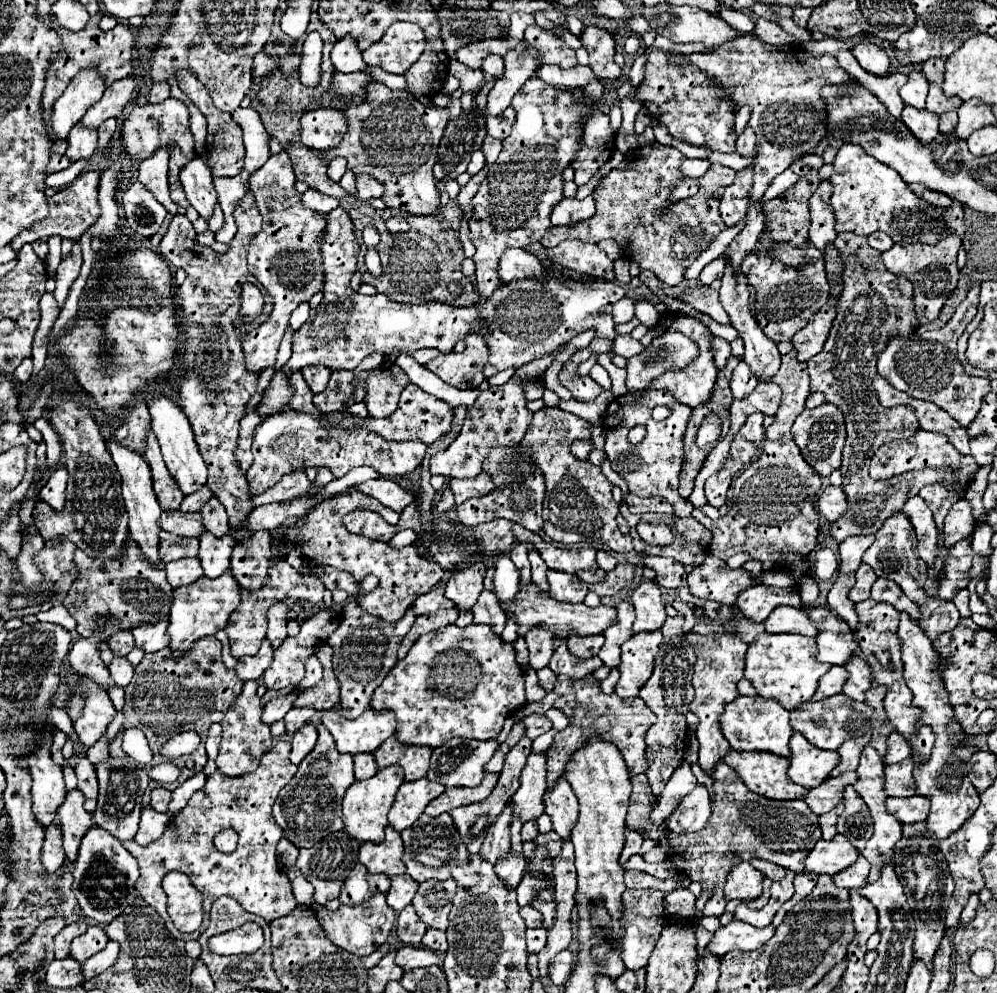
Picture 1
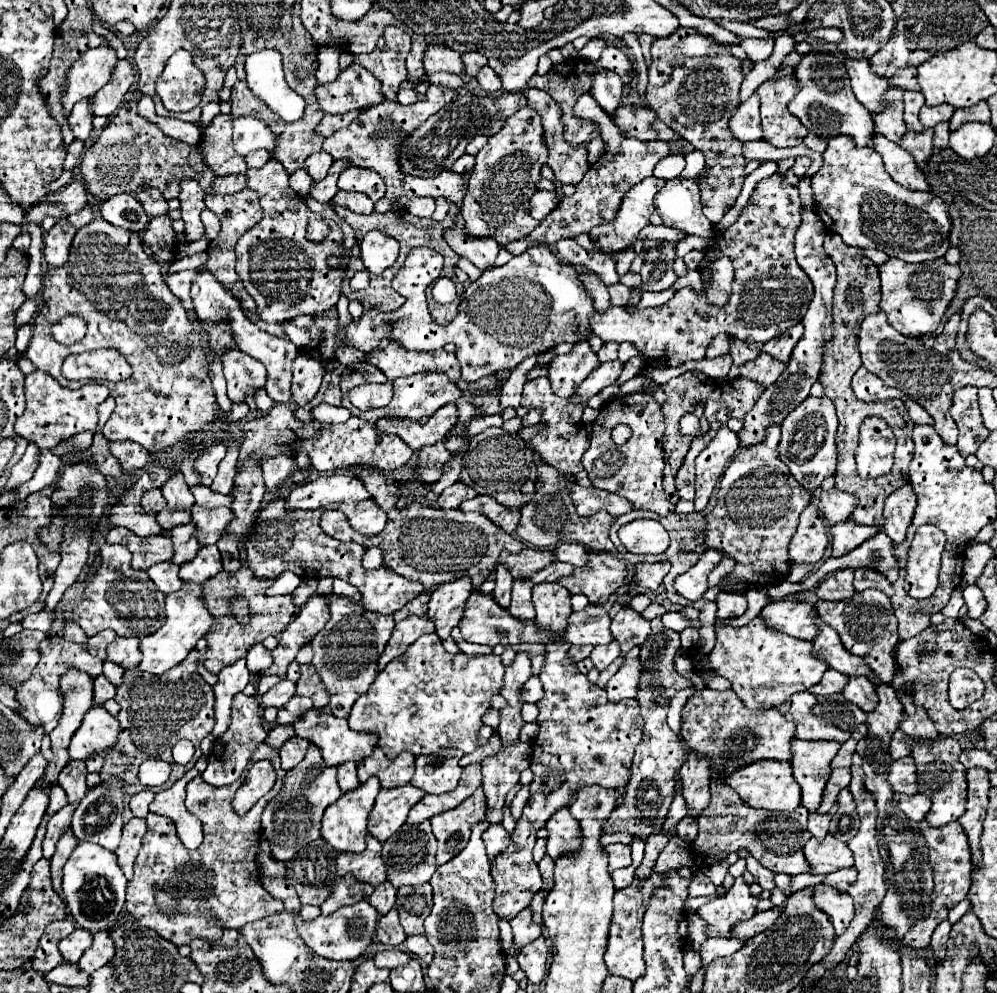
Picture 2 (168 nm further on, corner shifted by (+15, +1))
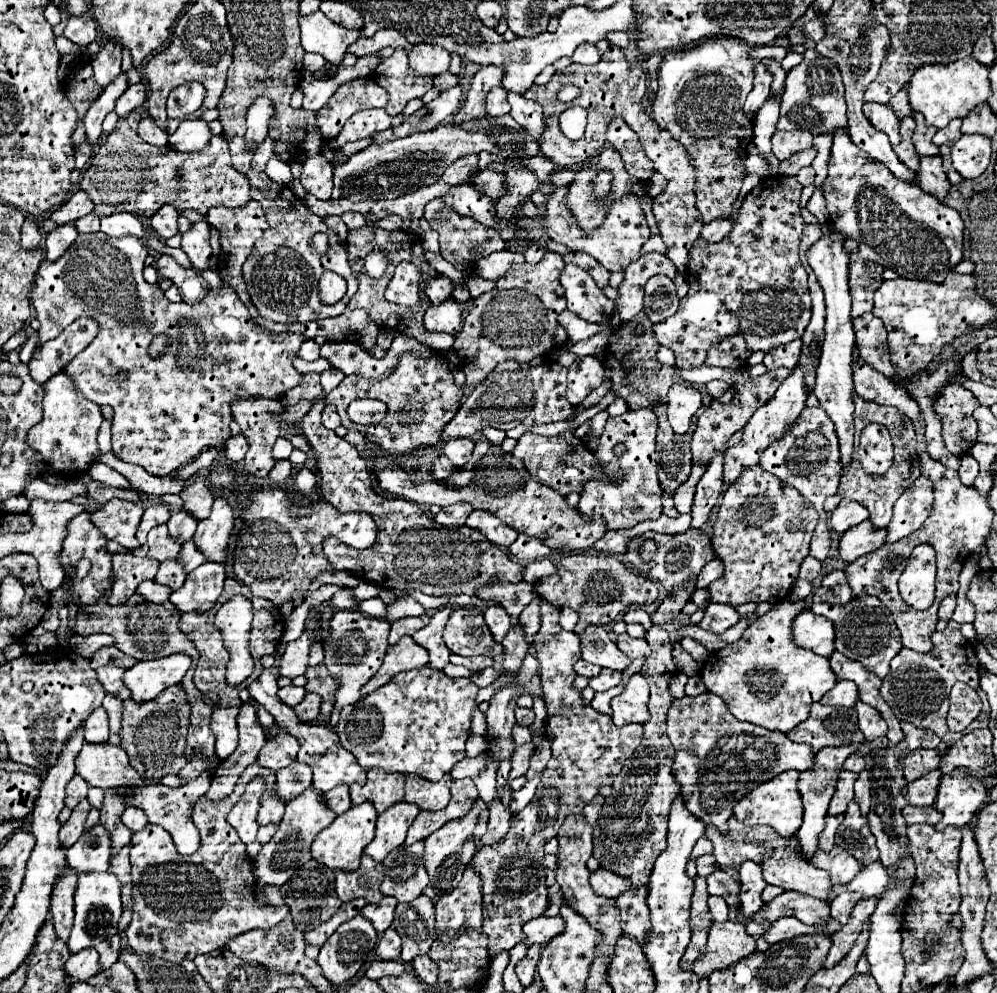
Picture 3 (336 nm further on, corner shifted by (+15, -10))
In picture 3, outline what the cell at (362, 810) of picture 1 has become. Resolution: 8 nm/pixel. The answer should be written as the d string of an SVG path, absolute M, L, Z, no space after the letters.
M368 801L350 807L344 815L338 815L324 831L320 831L316 835L316 841L312 843L312 857L330 869L344 869L344 871L358 869L362 851L374 837L376 817L378 817L378 813L372 807L372 803L368 803Z

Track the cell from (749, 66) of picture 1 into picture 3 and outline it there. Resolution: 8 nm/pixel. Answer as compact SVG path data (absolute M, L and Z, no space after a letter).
M776 131L772 135L772 151L780 161L808 147L812 147L812 133L808 131Z

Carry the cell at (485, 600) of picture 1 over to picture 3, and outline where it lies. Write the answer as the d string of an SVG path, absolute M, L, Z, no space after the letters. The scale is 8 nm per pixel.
M452 655L450 657L450 663L456 663L456 665L464 665L466 669L470 669L472 673L476 673L476 671L482 671L482 669L486 669L486 667L492 667L494 665L494 661L492 661L492 657L460 657L460 655Z

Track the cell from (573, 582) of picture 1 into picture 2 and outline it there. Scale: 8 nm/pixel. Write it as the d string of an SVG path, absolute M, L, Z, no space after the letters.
M558 582L536 584L532 588L532 600L536 608L536 628L540 634L548 634L550 640L544 648L546 660L540 672L544 698L536 704L540 710L540 734L534 742L530 766L534 772L534 780L530 784L532 794L522 810L520 820L516 820L508 850L504 850L504 854L492 862L492 880L496 884L494 910L496 916L504 920L512 920L520 910L528 908L534 894L542 886L538 864L532 858L536 832L546 826L548 818L556 810L570 806L576 790L590 784L600 784L604 788L626 786L632 756L642 738L644 726L636 700L622 700L618 704L608 702L606 692L578 672L576 662L568 656L570 646L564 640L554 640L568 628L568 614L572 612L570 592Z

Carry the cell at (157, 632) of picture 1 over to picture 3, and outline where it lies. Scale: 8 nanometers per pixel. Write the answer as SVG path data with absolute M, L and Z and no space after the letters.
M102 665L102 667L96 669L98 681L104 685L104 689L108 693L116 693L120 699L128 699L128 695L130 695L130 689L122 681L124 671L126 669L118 667L118 665Z

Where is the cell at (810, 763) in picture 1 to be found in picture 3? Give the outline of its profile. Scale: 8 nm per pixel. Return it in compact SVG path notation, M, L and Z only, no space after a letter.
M846 745L846 747L824 747L814 755L814 765L812 769L806 769L800 773L798 779L798 791L802 795L802 803L804 803L804 823L798 829L796 837L800 841L800 851L804 853L804 857L812 857L812 853L818 849L816 841L818 841L818 833L824 829L824 819L828 813L828 803L834 795L836 789L836 781L838 781L838 773L842 771L842 763L846 761L846 757L850 753L854 753L858 749L858 745Z

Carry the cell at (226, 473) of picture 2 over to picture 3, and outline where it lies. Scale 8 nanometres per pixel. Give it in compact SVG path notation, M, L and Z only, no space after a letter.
M218 495L214 499L210 517L198 521L198 529L194 535L196 547L202 553L208 553L208 561L224 563L224 549L228 545L232 527L234 527L234 509L224 495Z

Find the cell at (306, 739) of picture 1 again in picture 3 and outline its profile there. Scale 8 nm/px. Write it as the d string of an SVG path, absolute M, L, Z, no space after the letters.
M292 761L292 765L276 773L276 793L284 801L290 801L292 797L300 795L306 787L310 787L310 783L312 783L312 767L300 761Z

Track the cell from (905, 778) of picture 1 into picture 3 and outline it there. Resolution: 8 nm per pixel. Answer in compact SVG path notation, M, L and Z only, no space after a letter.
M934 769L930 773L924 773L924 777L910 781L904 789L902 795L908 805L914 807L928 807L936 799L936 789L938 789L938 779L940 779L940 769Z

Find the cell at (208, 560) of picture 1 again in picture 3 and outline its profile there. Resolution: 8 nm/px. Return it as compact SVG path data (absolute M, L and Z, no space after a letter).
M208 561L188 575L188 581L172 593L170 601L180 613L208 611L220 597L224 589L224 579L224 565Z

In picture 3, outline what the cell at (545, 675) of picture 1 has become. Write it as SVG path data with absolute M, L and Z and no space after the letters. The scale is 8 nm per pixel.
M516 707L516 723L518 725L532 725L534 723L534 711L528 707Z

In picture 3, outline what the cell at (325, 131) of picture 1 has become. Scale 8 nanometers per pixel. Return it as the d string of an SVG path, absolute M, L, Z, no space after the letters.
M366 109L366 111L360 111L360 113L352 115L348 119L348 123L340 131L340 135L334 137L328 143L328 147L336 149L336 147L342 147L342 145L352 143L352 141L366 139L366 137L370 137L376 131L384 131L384 129L392 127L390 119L392 117L386 113L386 109Z

